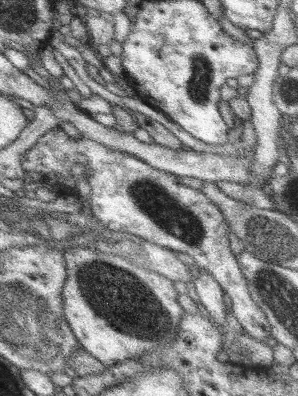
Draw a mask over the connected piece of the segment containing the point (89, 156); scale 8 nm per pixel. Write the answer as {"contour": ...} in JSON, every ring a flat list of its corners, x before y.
{"contour":[[59,126,44,133,23,154,21,167,26,172,42,173,44,177,53,173,59,183,70,175,72,165,84,165,84,169,91,173,89,178,85,178,91,195,87,203,92,217,102,229,129,233,171,252,178,251,192,257,193,263,199,269,204,269,219,284,227,300,227,308,241,325,244,334,264,343,269,335,269,326,264,313,251,299,239,264,229,250,229,227,219,208,199,190,178,183,174,175,157,171,135,156,113,151,94,140,84,137,73,140,57,128]]}

